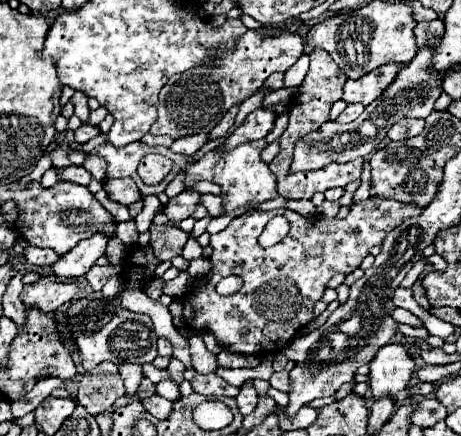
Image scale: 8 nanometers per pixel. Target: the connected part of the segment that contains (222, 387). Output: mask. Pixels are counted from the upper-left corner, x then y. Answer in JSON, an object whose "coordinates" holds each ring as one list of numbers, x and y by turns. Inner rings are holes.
{"coordinates":[[216,372,212,374,196,374,192,380,190,380,194,392,198,394,204,394,204,396,238,396,238,390,236,386,230,386,226,380,222,380]]}

